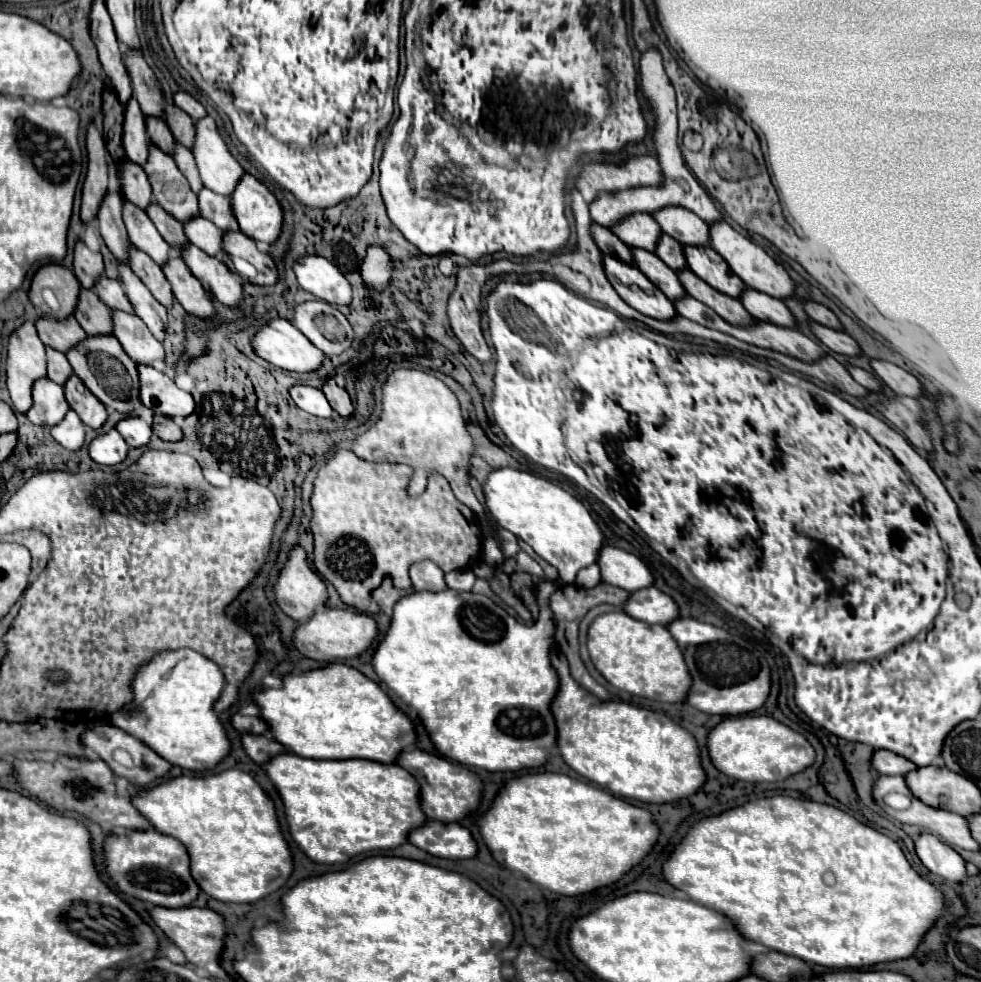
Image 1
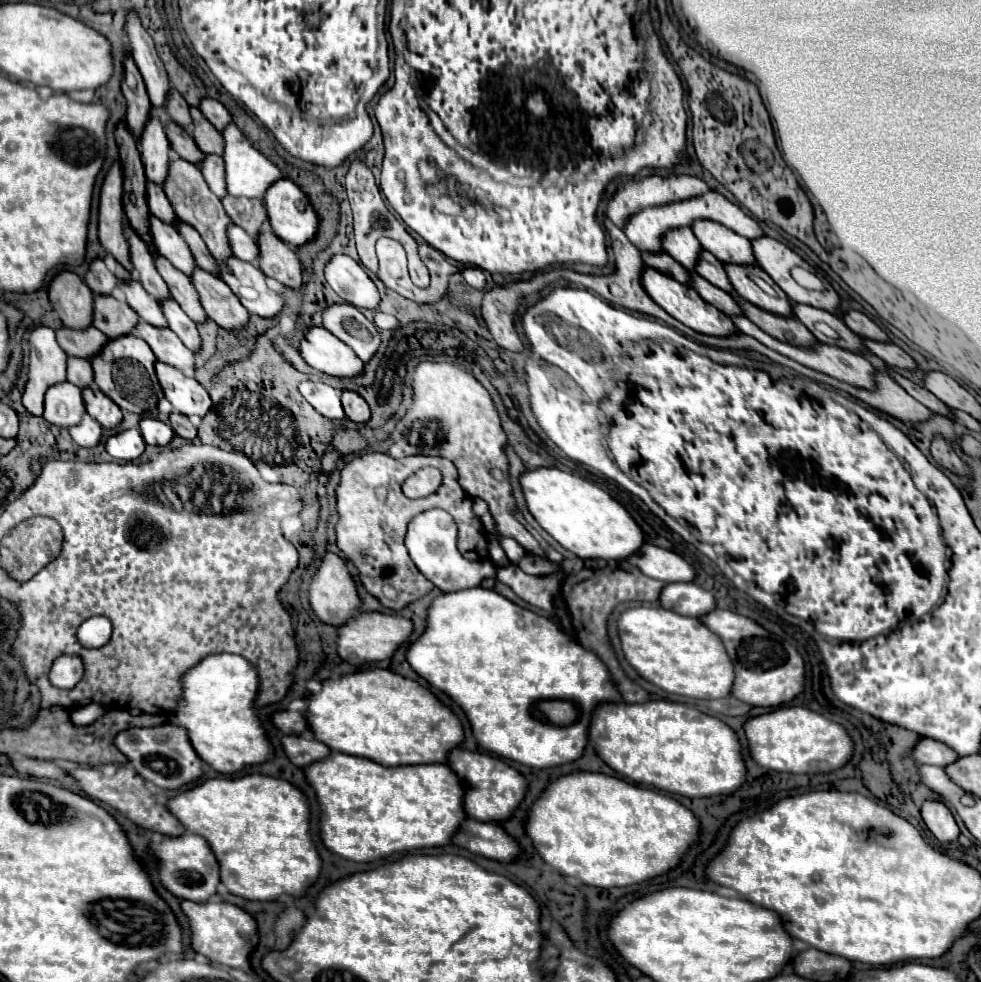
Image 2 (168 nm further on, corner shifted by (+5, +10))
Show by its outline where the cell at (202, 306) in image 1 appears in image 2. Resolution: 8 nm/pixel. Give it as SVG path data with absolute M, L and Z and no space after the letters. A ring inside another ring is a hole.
M196 267L196 273L190 275L190 281L200 297L200 303L204 305L204 311L208 313L208 319L224 329L240 329L248 323L250 313L216 275Z

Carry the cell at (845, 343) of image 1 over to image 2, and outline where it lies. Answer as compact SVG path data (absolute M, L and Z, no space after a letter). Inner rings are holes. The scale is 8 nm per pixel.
M862 339L864 347L876 355L878 359L882 359L884 363L888 365L896 365L896 367L904 367L904 369L916 369L914 361L896 345L892 343L882 343L882 341L868 341L868 339Z

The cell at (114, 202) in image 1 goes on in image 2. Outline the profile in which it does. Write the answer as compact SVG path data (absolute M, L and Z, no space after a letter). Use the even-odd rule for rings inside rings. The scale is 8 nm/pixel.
M124 221L124 235L128 237L128 247L130 247L130 261L132 261L132 275L144 285L144 289L156 297L156 299L164 299L170 297L166 283L162 281L162 277L158 275L154 263L152 263L152 255L146 247L146 243L140 239L140 235L136 235L136 231L130 229L128 221Z

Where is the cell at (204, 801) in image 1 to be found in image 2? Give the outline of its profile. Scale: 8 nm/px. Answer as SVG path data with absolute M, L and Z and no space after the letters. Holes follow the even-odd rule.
M250 773L238 779L206 779L166 801L166 807L180 819L186 831L208 841L218 865L222 885L238 897L252 901L272 901L282 893L300 897L320 873L320 857L308 833L308 801L284 779Z

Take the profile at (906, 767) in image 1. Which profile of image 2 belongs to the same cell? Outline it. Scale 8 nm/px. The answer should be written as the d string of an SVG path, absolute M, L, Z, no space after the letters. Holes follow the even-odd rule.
M924 739L924 741L916 741L916 745L912 747L910 751L910 757L916 761L916 763L922 763L922 765L948 765L952 761L958 759L958 755L954 751L950 751L946 745L938 743L938 741L932 741L932 739Z

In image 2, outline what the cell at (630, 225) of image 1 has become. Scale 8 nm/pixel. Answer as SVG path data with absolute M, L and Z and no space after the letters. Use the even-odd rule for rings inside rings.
M670 229L668 233L664 233L662 237L662 249L674 257L678 263L682 263L686 269L694 267L694 261L698 257L698 251L702 249L700 243L696 241L696 237L692 235L692 231L686 229Z

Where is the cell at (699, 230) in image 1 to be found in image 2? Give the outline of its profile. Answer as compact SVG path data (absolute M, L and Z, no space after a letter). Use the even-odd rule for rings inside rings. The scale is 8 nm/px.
M696 219L690 225L692 233L700 241L700 245L718 257L724 263L738 263L738 265L756 265L752 259L750 243L746 237L736 235L734 231L726 229L716 221Z

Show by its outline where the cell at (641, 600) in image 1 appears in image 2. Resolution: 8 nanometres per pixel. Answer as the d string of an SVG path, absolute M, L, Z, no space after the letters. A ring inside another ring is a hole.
M668 583L660 591L658 605L680 615L698 617L714 609L714 597L694 583Z

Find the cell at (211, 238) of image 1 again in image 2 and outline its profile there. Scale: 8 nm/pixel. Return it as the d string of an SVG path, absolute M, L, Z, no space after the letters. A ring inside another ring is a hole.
M228 225L226 229L228 233L228 245L232 249L232 255L242 259L242 261L248 261L248 263L256 263L256 257L258 257L258 249L256 249L256 243L254 243L254 237L250 237L244 229L240 229L238 225Z

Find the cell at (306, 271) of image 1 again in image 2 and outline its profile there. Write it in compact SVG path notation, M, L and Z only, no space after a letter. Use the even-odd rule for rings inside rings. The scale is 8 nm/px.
M332 255L324 267L324 277L326 285L354 307L374 309L380 301L376 285L352 257Z

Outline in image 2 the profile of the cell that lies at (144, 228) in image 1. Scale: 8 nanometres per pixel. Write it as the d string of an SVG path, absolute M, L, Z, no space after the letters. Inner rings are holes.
M154 215L148 217L148 227L150 227L150 237L152 237L156 251L162 257L168 257L168 261L176 269L190 275L196 263L192 259L192 253L190 253L186 241L176 233L176 229L172 225L164 225L164 221L160 221Z

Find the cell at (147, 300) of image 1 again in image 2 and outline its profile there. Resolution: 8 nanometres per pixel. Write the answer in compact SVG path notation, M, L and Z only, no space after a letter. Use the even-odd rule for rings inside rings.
M168 299L168 301L160 301L160 309L164 309L168 329L174 331L178 337L182 337L182 341L188 345L188 349L198 351L200 335L196 331L196 323L186 313L182 313L180 305L176 301Z

